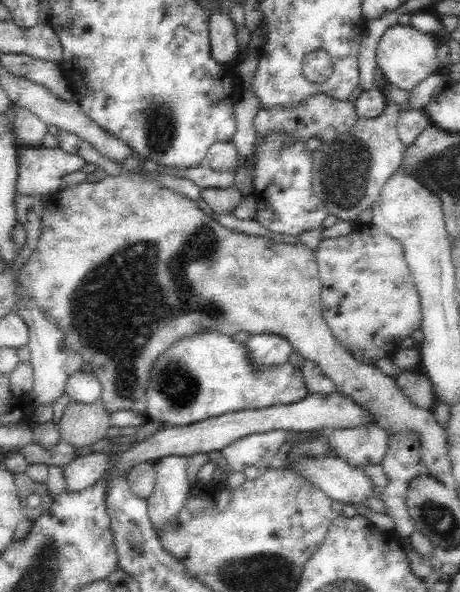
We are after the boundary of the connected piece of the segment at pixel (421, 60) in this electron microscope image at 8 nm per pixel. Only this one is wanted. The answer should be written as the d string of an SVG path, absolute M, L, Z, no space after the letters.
M396 23L388 27L378 41L375 50L377 68L382 71L388 84L411 91L422 80L440 71L441 64L436 57L437 46L434 35L420 32L410 24L404 26Z

